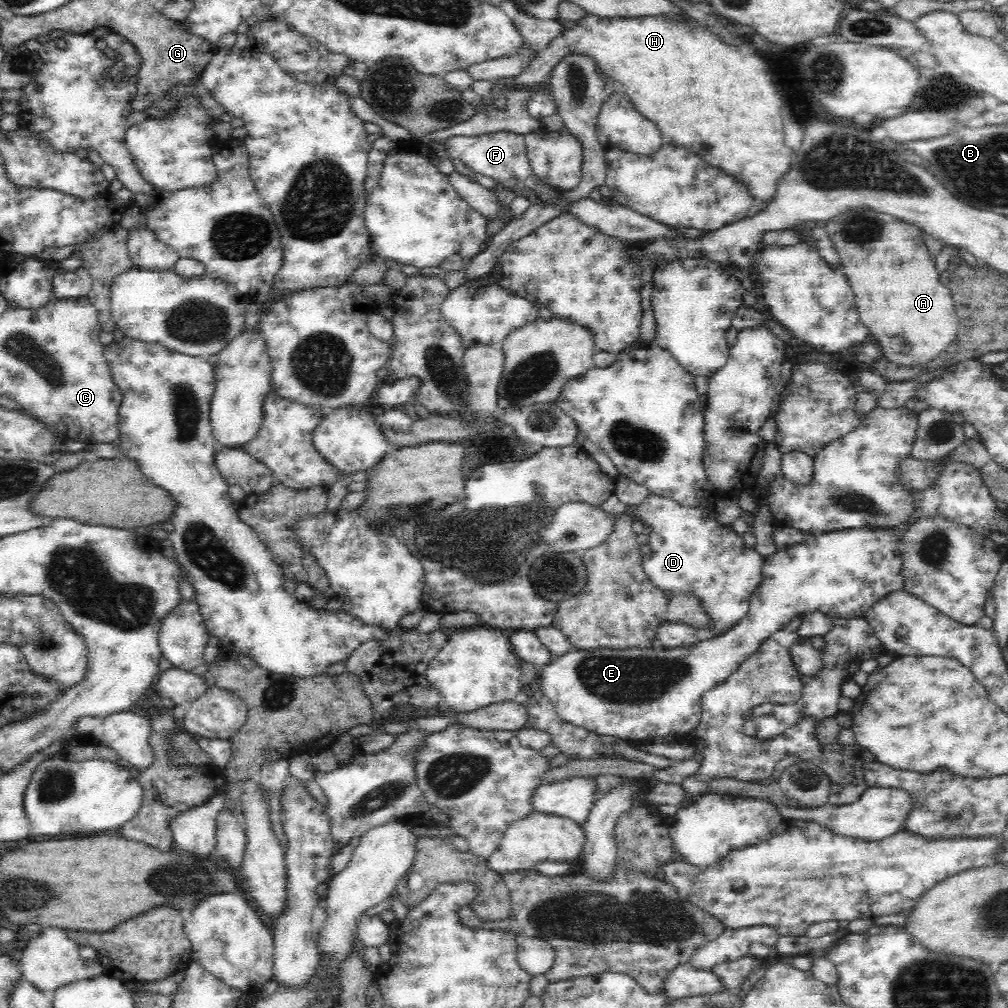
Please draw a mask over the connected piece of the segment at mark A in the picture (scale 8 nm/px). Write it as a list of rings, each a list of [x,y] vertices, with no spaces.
[[[868,207],[843,210],[823,225],[838,255],[840,269],[853,292],[859,320],[882,347],[884,358],[901,366],[914,366],[926,364],[944,352],[958,332],[958,317],[950,289],[940,278],[935,257],[928,252],[923,230]]]

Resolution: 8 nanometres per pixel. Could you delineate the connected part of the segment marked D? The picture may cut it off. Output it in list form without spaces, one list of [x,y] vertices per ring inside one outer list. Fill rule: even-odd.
[[[648,495],[634,505],[635,518],[650,526],[648,548],[652,554],[643,557],[643,571],[652,586],[661,590],[666,598],[696,597],[700,601],[708,617],[708,624],[703,627],[692,626],[682,619],[664,619],[658,623],[655,630],[655,643],[669,649],[687,649],[698,642],[716,638],[718,635],[732,630],[746,616],[749,611],[752,594],[758,590],[762,582],[762,568],[764,557],[756,552],[755,547],[744,543],[743,536],[732,528],[732,525],[720,524],[711,508],[698,509],[682,506],[670,498]]]

